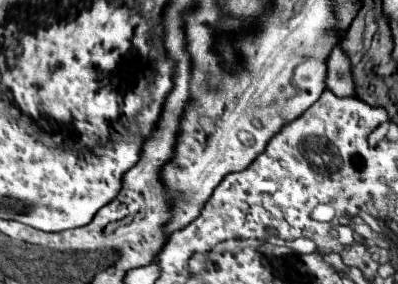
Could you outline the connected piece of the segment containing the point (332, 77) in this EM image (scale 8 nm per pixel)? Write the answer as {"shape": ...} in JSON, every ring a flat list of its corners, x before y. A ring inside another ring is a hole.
{"shape":[[345,31,339,37,339,43,333,47,333,51,327,57,325,89,331,91,337,97,357,97,353,75,351,75,351,61,349,61,347,53,341,47,343,39,345,39]]}

